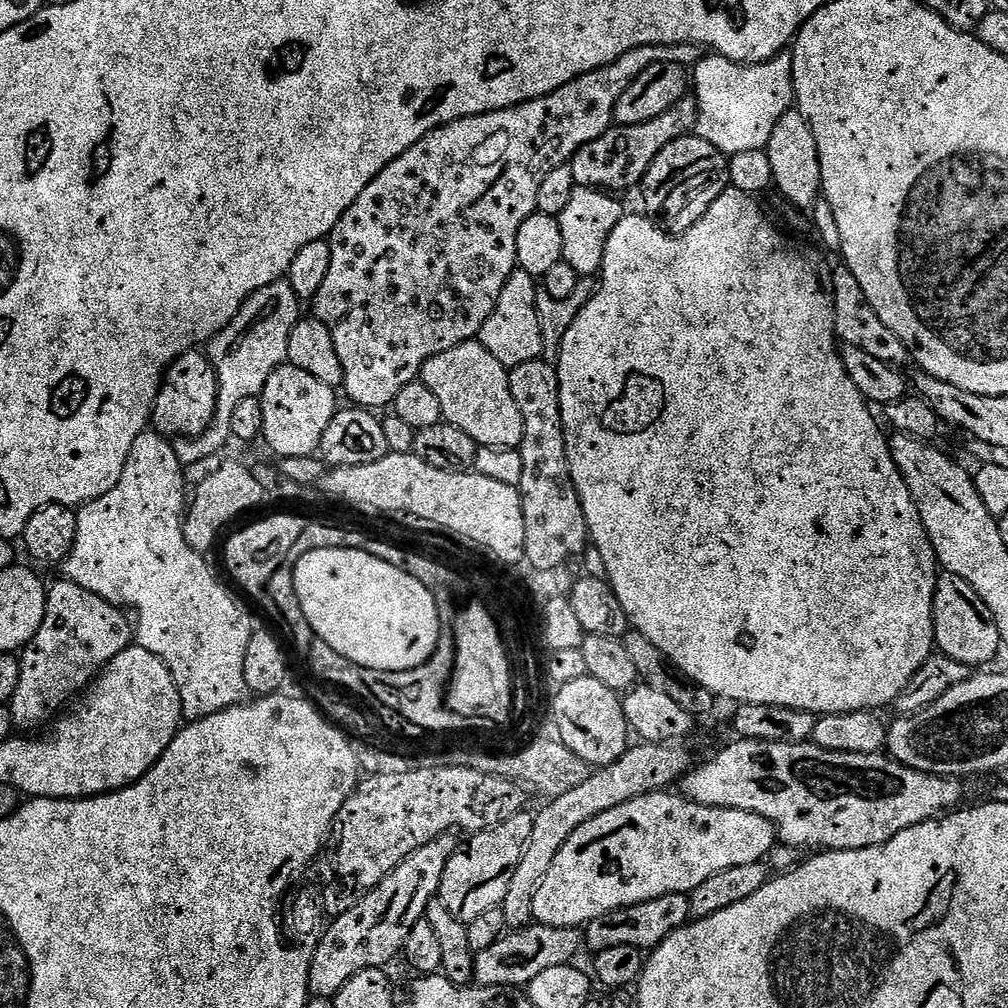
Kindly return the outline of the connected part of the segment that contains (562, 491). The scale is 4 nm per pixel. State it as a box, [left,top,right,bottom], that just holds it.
[508,358,590,571]

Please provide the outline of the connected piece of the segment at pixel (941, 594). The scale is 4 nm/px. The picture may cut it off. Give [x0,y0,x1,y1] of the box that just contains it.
[932,573,1001,668]

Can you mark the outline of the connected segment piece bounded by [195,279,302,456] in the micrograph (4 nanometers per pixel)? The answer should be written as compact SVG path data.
M287 279L274 282L262 290L252 293L252 297L244 303L244 308L238 313L236 319L230 325L230 332L236 337L232 340L232 345L224 352L220 364L216 368L216 382L219 384L218 394L216 395L216 414L212 417L212 423L207 431L200 433L195 441L196 448L204 456L212 456L215 452L220 452L227 446L228 440L233 439L232 419L234 410L238 410L238 402L242 402L251 396L259 397L263 393L266 382L278 371L288 359L288 347L290 346L290 334L294 326L302 319L302 301L296 295L292 285Z

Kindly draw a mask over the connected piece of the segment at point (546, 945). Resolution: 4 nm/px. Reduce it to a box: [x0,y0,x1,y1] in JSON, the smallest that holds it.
[472,922,582,990]

